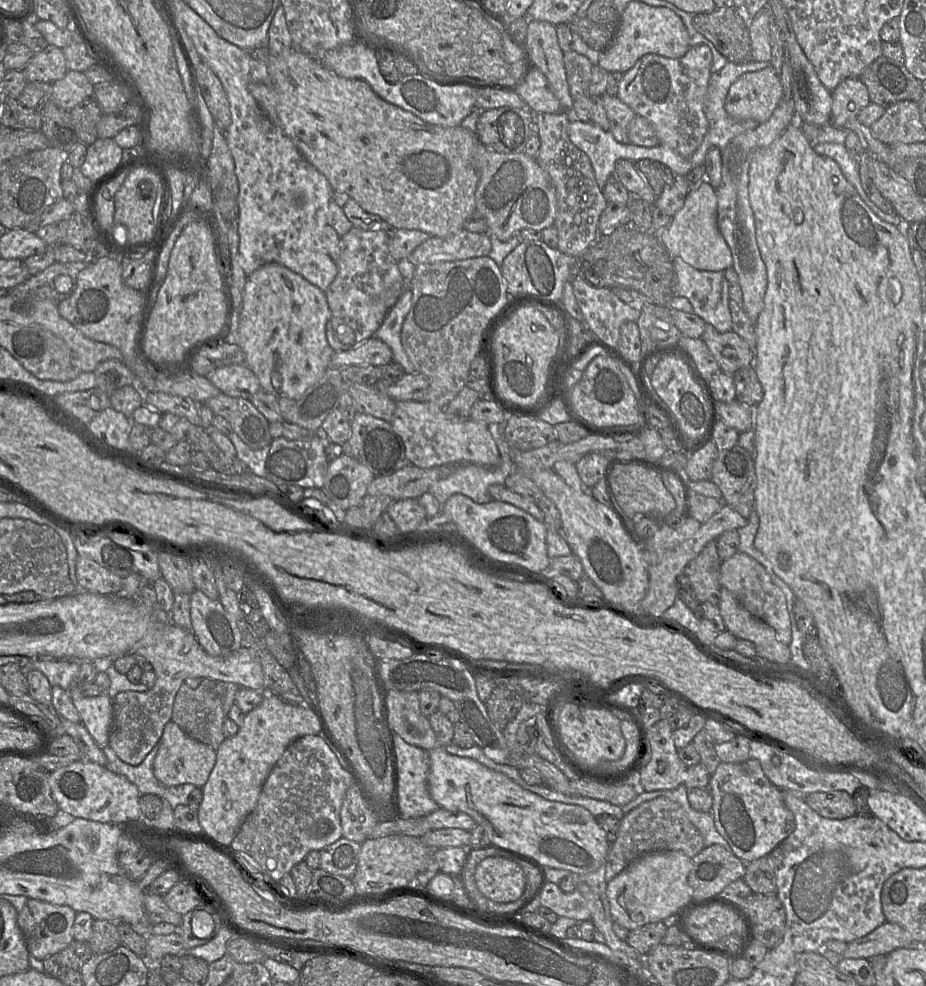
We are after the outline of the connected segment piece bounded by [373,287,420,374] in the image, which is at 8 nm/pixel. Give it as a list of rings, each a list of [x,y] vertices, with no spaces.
[[[406,287],[395,305],[388,311],[373,337],[387,344],[393,354],[393,361],[399,363],[406,374],[419,374],[410,362],[401,343],[401,328],[411,308],[412,291]]]

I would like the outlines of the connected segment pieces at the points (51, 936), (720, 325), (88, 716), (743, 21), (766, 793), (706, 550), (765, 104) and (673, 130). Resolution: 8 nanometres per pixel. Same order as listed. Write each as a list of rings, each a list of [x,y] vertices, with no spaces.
[[[30,898],[17,916],[29,953],[44,960],[72,944],[76,914],[70,906]]]
[[[673,256],[675,269],[674,296],[687,298],[693,306],[693,311],[706,323],[714,326],[719,332],[732,331],[732,319],[729,309],[730,283],[725,278],[724,271],[701,271],[690,266],[680,256]]]
[[[78,677],[77,680],[72,683],[70,689],[69,689],[69,695],[72,699],[73,704],[75,705],[76,709],[78,710],[80,716],[81,716],[81,721],[95,740],[95,742],[102,748],[106,747],[109,745],[109,737],[110,737],[110,732],[112,729],[112,722],[113,722],[113,699],[110,698],[110,696],[107,693],[103,693],[99,696],[96,697],[86,697],[82,694],[80,690],[80,685],[85,685],[85,684],[79,684],[78,683]]]
[[[731,5],[693,16],[695,30],[709,40],[728,62],[751,62],[749,19]]]
[[[749,758],[740,763],[721,762],[710,778],[709,790],[713,797],[711,813],[716,829],[734,855],[745,863],[768,856],[795,828],[795,817],[784,803],[783,791],[769,780],[756,759]]]
[[[717,540],[708,542],[699,555],[690,561],[683,573],[690,579],[696,598],[719,606],[721,598],[720,569]]]
[[[771,65],[742,74],[730,86],[724,108],[727,114],[739,120],[765,122],[783,100],[783,87]]]
[[[705,45],[691,47],[679,59],[646,54],[624,73],[617,97],[637,116],[646,118],[655,128],[662,145],[668,146],[684,158],[697,150],[708,131],[705,97],[712,65],[711,50]]]

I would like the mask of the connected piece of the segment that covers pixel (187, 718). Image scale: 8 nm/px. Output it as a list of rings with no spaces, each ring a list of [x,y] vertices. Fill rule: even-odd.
[[[203,678],[200,685],[193,689],[186,683],[180,686],[172,711],[172,721],[175,722],[189,737],[196,739],[218,750],[226,739],[224,720],[235,703],[235,697],[241,687],[235,683]]]

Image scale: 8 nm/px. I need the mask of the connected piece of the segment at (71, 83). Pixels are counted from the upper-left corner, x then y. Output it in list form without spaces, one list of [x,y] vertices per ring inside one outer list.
[[[68,70],[66,75],[52,84],[51,101],[58,107],[70,111],[75,106],[93,97],[95,86],[83,72]]]

